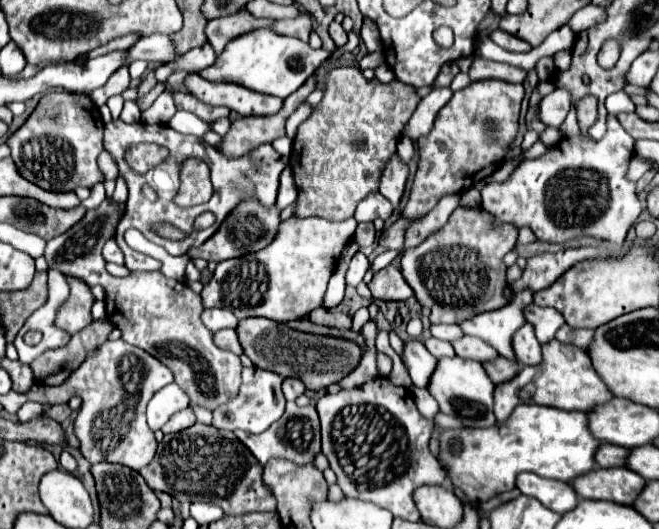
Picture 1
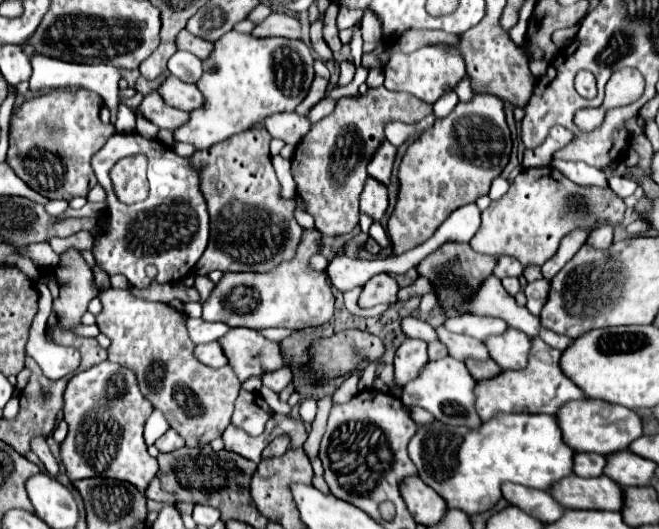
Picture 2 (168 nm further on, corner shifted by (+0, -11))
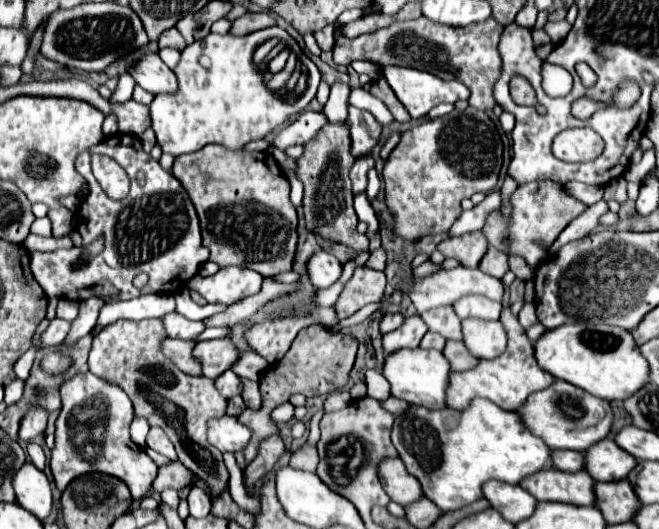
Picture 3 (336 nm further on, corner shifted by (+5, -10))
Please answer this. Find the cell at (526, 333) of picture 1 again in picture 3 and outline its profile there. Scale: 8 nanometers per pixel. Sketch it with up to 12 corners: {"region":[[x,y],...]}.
{"region":[[462,320],[462,342],[476,358],[506,348],[500,320]]}

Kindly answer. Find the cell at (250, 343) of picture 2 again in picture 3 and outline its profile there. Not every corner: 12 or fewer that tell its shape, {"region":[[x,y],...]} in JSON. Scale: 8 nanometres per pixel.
{"region":[[228,340],[198,342],[192,356],[216,380],[238,356]]}

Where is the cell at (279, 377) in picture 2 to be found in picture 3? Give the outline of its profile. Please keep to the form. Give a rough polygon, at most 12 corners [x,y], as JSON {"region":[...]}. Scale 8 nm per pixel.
{"region":[[240,350],[232,370],[260,380],[268,362],[250,350]]}

